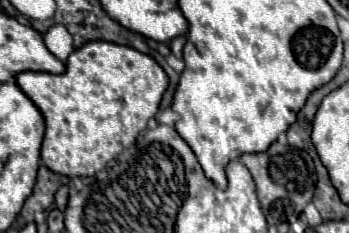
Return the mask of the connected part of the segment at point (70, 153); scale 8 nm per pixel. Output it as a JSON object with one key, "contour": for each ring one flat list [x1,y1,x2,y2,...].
{"contour":[[84,43,80,49,74,49,70,53,66,71,62,75,24,71,16,75,16,83,44,117,44,165,54,173,68,177,92,177,96,171,104,169,108,161,128,149,136,141,138,133,148,127,148,119,158,111,162,93,168,87,168,77,152,57,132,47,122,47,116,43]]}

